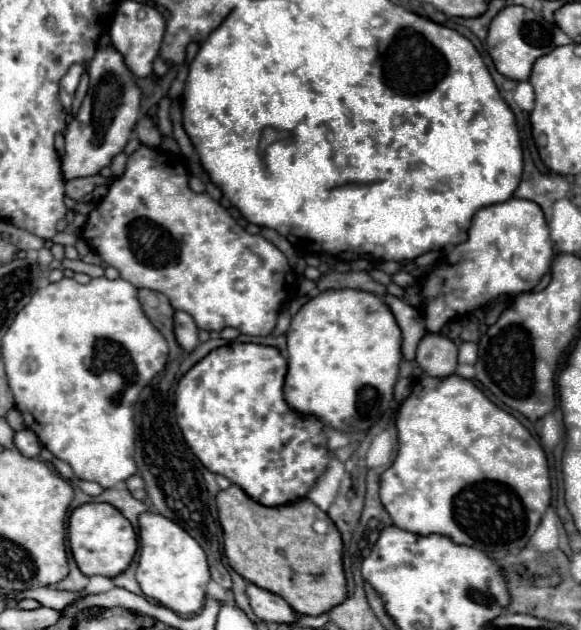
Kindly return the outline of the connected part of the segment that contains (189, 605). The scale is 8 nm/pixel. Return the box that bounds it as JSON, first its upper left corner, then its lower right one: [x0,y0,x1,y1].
[137,511,211,613]

